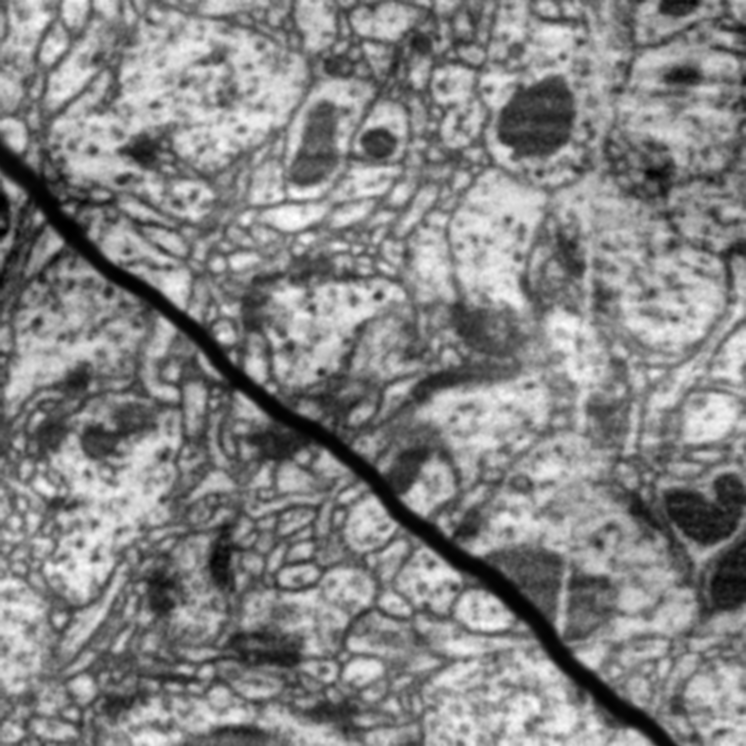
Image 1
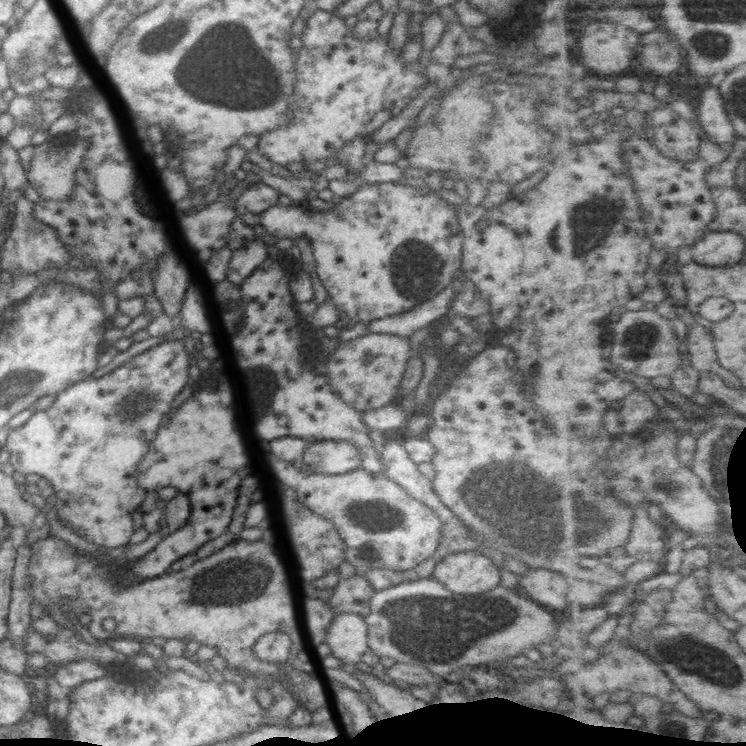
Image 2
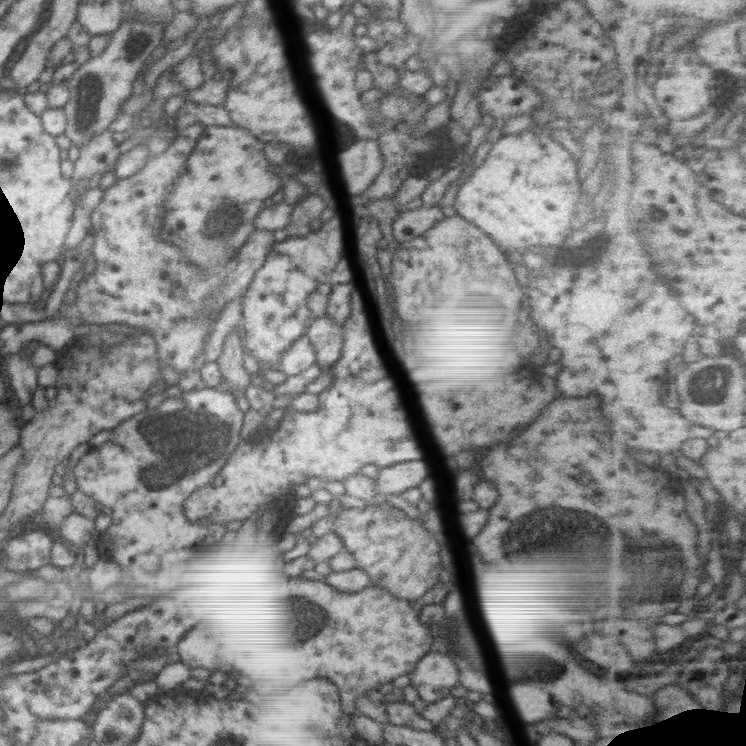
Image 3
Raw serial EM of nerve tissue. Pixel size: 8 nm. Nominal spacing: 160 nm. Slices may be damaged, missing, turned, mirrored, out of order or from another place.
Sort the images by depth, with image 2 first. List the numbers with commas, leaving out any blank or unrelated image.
2, 3, 1

